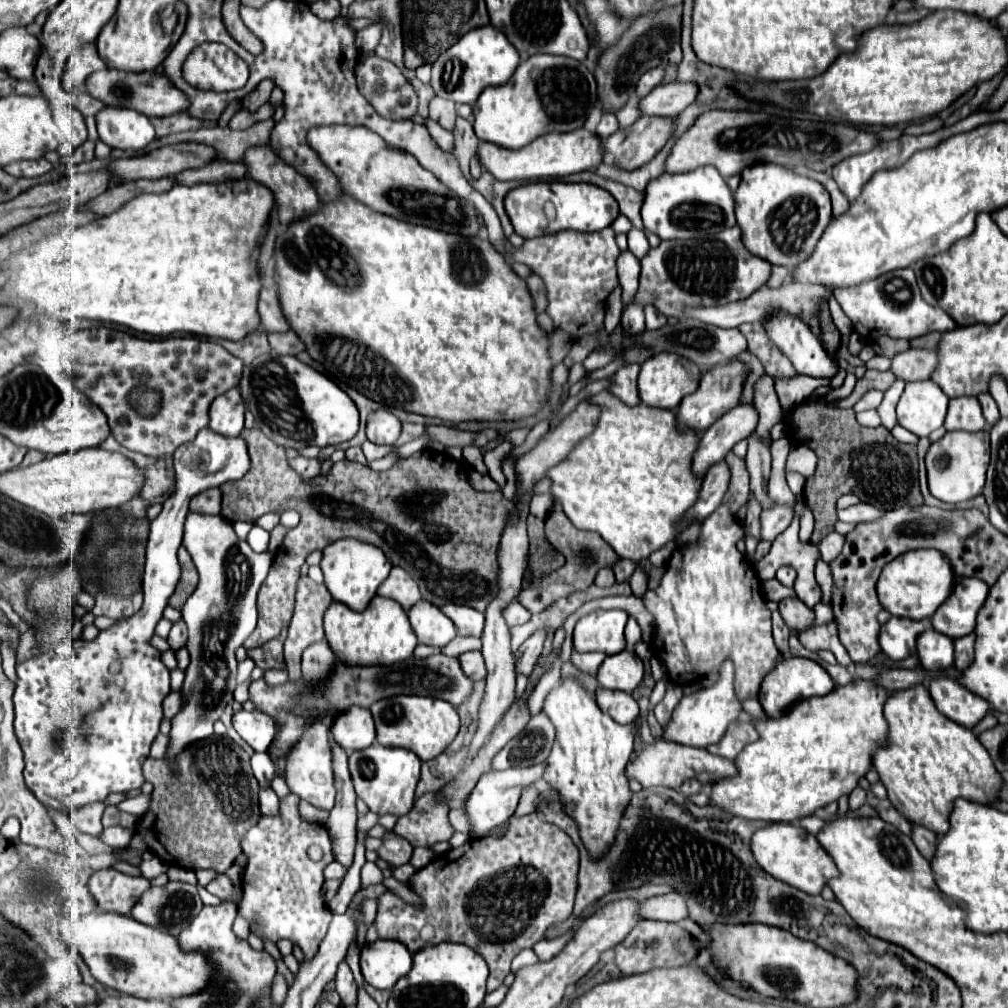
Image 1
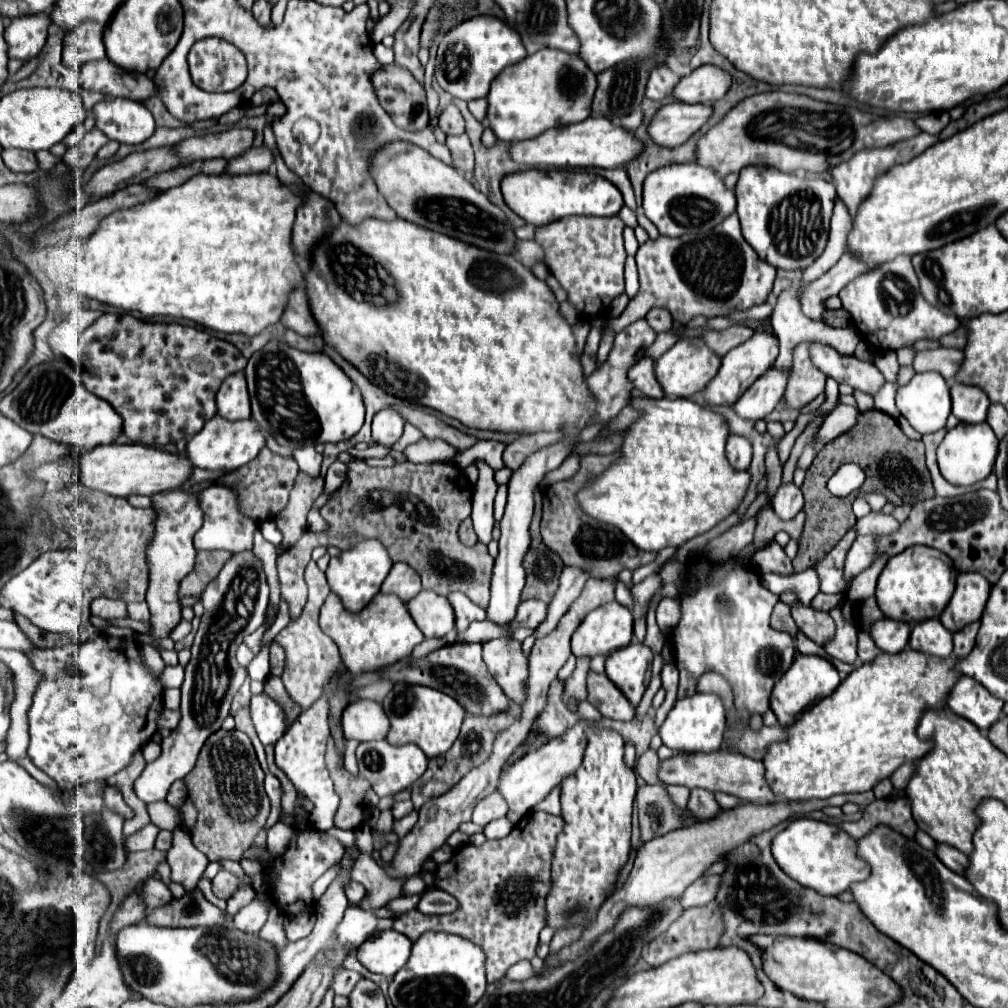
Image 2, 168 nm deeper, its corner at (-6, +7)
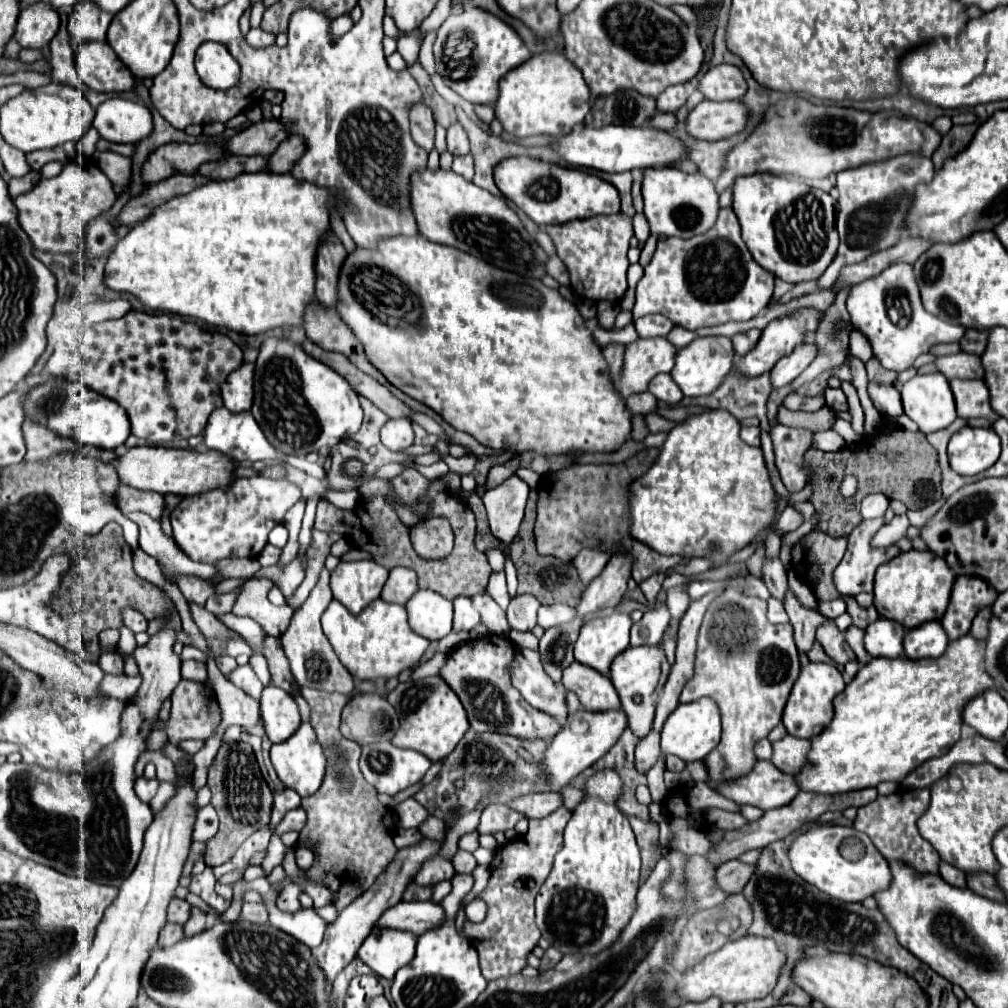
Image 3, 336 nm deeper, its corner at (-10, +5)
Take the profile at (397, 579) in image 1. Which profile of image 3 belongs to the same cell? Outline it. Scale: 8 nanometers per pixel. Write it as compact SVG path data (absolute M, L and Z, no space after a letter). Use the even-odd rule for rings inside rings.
M392 568L390 576L382 588L380 598L384 602L394 602L394 604L406 604L412 594L418 590L416 586L416 572L410 568Z

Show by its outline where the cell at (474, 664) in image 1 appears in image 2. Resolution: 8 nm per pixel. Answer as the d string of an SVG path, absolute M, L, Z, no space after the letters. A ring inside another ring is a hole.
M502 638L484 642L482 644L482 656L484 656L486 668L492 674L492 678L504 688L504 692L508 690L506 696L512 698L512 700L516 700L520 704L520 700L524 698L524 680L528 676L528 660L526 660L526 656L520 650L520 642L518 640L508 642L508 640L502 640Z

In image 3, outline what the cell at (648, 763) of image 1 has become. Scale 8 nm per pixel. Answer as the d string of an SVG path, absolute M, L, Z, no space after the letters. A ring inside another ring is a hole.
M760 760L754 770L734 782L722 782L718 792L738 804L750 804L762 810L780 808L800 792L796 790L796 782L792 776L784 774L772 762Z

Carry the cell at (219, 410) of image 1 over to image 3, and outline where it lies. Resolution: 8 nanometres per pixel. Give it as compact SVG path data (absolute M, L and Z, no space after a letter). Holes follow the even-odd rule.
M242 364L238 370L234 370L224 386L222 386L222 398L224 406L230 412L244 412L252 406L252 384L254 384L254 364Z

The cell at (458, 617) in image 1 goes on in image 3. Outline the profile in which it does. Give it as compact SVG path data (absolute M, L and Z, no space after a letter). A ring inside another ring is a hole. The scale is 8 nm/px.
M458 596L454 600L454 632L470 632L476 624L480 624L480 614L474 610L470 598Z

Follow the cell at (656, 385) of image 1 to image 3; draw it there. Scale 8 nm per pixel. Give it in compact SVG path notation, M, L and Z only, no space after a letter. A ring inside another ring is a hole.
M708 336L708 338L694 338L686 348L678 350L676 366L672 368L672 378L684 392L684 396L704 396L712 394L720 382L728 376L734 364L734 346L732 340L726 336Z

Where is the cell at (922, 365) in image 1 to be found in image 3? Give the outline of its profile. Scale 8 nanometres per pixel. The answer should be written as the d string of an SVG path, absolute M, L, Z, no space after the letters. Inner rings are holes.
M958 352L952 356L940 356L936 360L940 372L952 380L952 378L984 378L984 366L980 362L980 356L968 354L968 352Z

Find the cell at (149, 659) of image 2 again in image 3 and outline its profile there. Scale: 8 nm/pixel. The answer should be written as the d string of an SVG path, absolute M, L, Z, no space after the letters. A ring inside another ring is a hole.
M106 674L104 680L102 680L102 690L108 694L108 696L114 696L118 700L128 700L132 698L138 688L140 688L140 676L132 678L132 676L112 676L112 674Z

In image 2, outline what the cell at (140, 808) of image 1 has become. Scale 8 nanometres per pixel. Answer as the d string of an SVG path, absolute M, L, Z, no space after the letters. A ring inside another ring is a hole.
M254 550L232 554L216 580L212 580L204 588L200 596L204 614L200 618L200 628L192 644L192 658L186 666L186 680L182 684L182 720L170 732L170 736L162 740L162 754L158 756L158 760L148 764L140 778L134 782L136 796L142 802L152 804L166 800L172 782L182 780L194 768L198 752L204 746L206 738L216 732L222 726L224 718L230 714L232 698L248 676L248 670L236 660L236 650L238 644L242 644L244 636L262 626L268 606L268 594L270 590L264 574L264 564L254 554Z

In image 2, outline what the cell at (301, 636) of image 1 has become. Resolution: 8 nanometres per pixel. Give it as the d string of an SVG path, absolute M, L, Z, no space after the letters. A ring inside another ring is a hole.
M314 560L306 568L306 584L308 584L308 602L302 610L302 616L298 620L292 620L276 636L276 642L286 650L286 668L282 674L284 686L290 694L290 698L296 704L300 704L302 708L310 708L322 696L326 682L338 672L338 668L342 664L338 646L334 644L334 640L330 636L326 636L320 630L320 624L318 624L318 614L320 614L320 608L322 608L326 596L330 594L330 586L328 586L326 574L316 566Z

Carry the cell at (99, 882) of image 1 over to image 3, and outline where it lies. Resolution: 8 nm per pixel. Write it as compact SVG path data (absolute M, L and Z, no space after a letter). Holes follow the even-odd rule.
M172 898L170 906L168 906L168 922L174 922L174 924L186 924L190 920L190 904L186 900L178 900L178 898Z

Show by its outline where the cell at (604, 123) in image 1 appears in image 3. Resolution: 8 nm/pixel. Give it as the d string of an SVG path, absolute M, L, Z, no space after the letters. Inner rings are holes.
M658 112L648 124L650 126L654 126L654 128L660 128L660 130L672 130L674 126L676 126L676 116L674 114L662 114L662 112Z

